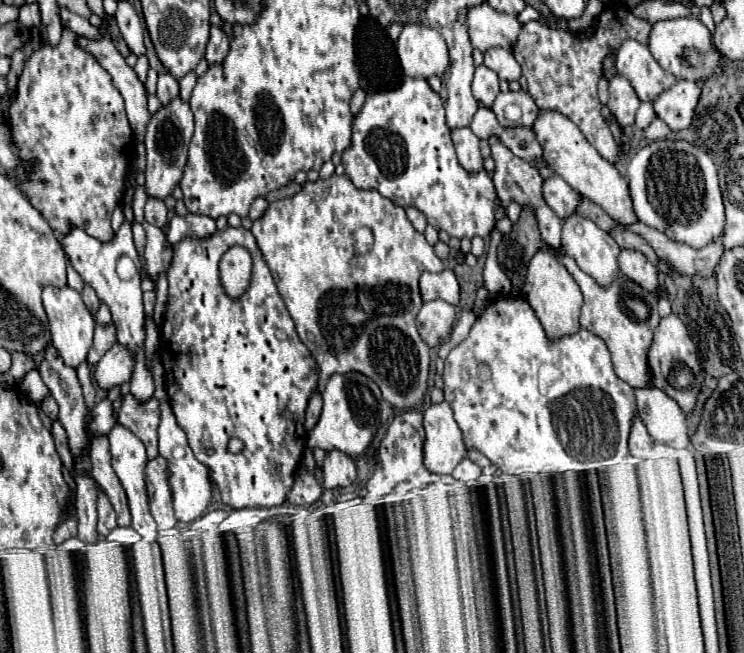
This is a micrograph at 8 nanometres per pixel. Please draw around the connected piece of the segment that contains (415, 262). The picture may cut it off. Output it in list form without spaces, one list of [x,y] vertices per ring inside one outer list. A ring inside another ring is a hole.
[[[332,175],[328,179],[318,179],[316,183],[304,183],[302,191],[296,193],[294,197],[288,197],[288,199],[280,199],[280,201],[274,201],[270,203],[268,211],[258,219],[254,221],[252,225],[252,235],[262,251],[262,257],[266,261],[266,265],[270,267],[272,271],[272,277],[278,285],[278,291],[286,303],[286,309],[296,325],[296,333],[300,337],[300,341],[308,347],[308,351],[312,353],[312,357],[316,359],[316,365],[318,365],[318,391],[322,393],[324,391],[324,385],[326,381],[330,379],[330,375],[334,373],[348,373],[348,371],[358,371],[362,375],[368,375],[382,391],[384,399],[394,407],[394,409],[414,409],[416,405],[422,405],[424,401],[424,395],[426,395],[426,389],[428,389],[428,369],[430,369],[430,347],[420,339],[418,335],[418,329],[416,329],[416,315],[422,307],[422,299],[420,299],[420,291],[418,291],[418,277],[424,273],[424,271],[442,271],[444,269],[444,263],[438,259],[438,255],[434,253],[432,245],[424,239],[422,233],[418,233],[412,223],[408,221],[404,209],[396,203],[392,203],[390,199],[384,199],[378,191],[372,191],[372,189],[358,189],[346,175],[338,177],[338,175]],[[360,227],[368,227],[374,235],[374,243],[372,243],[372,249],[366,251],[364,255],[356,255],[356,249],[354,249],[354,231],[360,229]]]

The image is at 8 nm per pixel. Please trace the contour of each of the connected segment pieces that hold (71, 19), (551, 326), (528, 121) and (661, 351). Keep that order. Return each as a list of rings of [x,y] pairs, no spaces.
[[[60,7],[60,21],[62,21],[64,27],[68,27],[70,31],[74,31],[78,35],[84,35],[88,39],[98,39],[100,37],[100,33],[98,33],[96,27],[92,27],[84,17],[68,11],[66,7]]]
[[[540,249],[528,265],[528,275],[524,283],[524,299],[534,309],[548,339],[562,339],[564,335],[572,335],[580,329],[580,323],[578,323],[580,303],[582,303],[580,287],[574,281],[574,277],[568,273],[568,269],[546,249]]]
[[[526,91],[498,93],[492,111],[500,127],[530,127],[538,115],[538,105]]]
[[[672,313],[660,321],[658,329],[654,331],[652,347],[648,351],[648,363],[652,369],[654,385],[658,389],[662,389],[668,397],[672,397],[686,415],[692,413],[692,409],[696,405],[696,397],[704,383],[704,369],[698,359],[698,347],[692,341],[686,325],[680,321],[678,315]]]

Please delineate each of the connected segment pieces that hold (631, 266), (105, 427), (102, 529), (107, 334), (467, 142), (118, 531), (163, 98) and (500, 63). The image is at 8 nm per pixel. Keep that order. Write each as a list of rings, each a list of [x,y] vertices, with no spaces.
[[[622,249],[620,257],[620,271],[624,275],[628,275],[628,279],[632,279],[634,283],[638,283],[640,287],[644,287],[646,291],[656,291],[658,289],[658,273],[656,267],[638,251],[630,251],[630,249]]]
[[[104,399],[94,407],[94,419],[88,423],[88,431],[92,437],[96,435],[104,435],[114,427],[116,419],[112,415],[112,401]]]
[[[98,491],[98,533],[106,537],[116,527],[116,513],[104,491]]]
[[[96,323],[96,331],[94,331],[94,345],[88,353],[88,363],[96,365],[102,355],[116,343],[116,327],[114,323],[108,323],[108,327],[100,327],[100,323]]]
[[[464,127],[464,129],[452,131],[452,141],[454,141],[454,149],[458,153],[460,165],[468,173],[482,171],[482,155],[480,155],[480,147],[478,147],[480,139],[468,127]]]
[[[116,527],[106,539],[108,541],[116,541],[116,543],[120,543],[124,547],[132,547],[134,543],[140,541],[140,535],[132,527]]]
[[[162,73],[158,77],[158,99],[162,105],[168,105],[172,99],[178,97],[178,81],[170,73]]]
[[[490,47],[484,53],[484,65],[490,67],[492,71],[498,73],[500,79],[506,81],[516,81],[520,79],[520,65],[514,59],[510,49],[502,49],[502,47]]]

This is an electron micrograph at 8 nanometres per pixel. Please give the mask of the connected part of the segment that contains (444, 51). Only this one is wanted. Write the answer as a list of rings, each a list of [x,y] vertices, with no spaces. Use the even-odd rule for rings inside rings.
[[[420,23],[404,25],[396,51],[408,77],[440,77],[448,67],[448,47],[444,37],[438,31],[432,31],[432,27]]]

